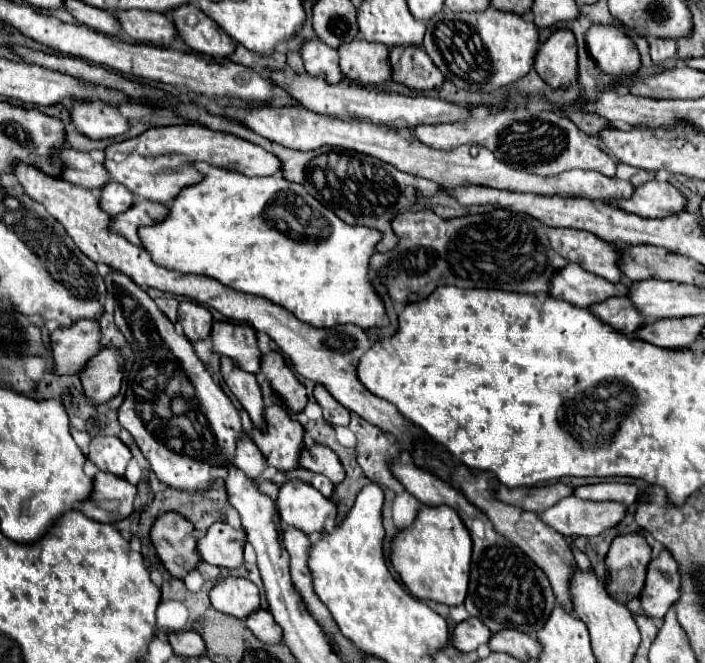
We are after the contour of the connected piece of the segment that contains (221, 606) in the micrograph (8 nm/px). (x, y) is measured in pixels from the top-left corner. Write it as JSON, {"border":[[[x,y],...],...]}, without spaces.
{"border":[[[222,577],[210,591],[214,609],[238,619],[246,619],[252,611],[260,609],[258,587],[244,577]]]}

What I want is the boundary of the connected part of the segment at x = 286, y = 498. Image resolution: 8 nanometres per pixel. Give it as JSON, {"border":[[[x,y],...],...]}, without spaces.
{"border":[[[290,479],[280,487],[276,507],[282,523],[300,527],[304,533],[324,531],[324,519],[336,515],[336,505],[300,479]]]}

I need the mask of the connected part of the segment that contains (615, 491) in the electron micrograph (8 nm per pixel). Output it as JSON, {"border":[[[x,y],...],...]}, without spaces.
{"border":[[[596,483],[596,485],[584,485],[578,487],[576,497],[580,499],[590,499],[590,501],[618,501],[618,503],[626,503],[632,505],[638,497],[638,487],[630,485],[630,483]]]}

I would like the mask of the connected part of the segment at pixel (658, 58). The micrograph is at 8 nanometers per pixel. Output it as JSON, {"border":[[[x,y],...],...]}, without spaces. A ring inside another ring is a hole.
{"border":[[[648,39],[650,55],[654,63],[662,63],[664,59],[676,57],[676,41],[674,39]]]}

